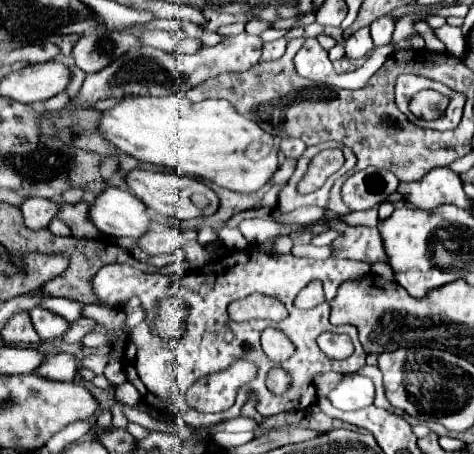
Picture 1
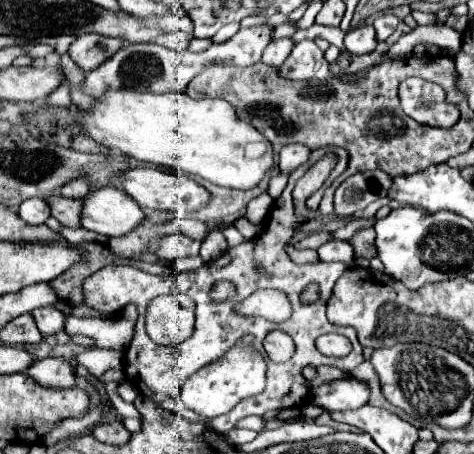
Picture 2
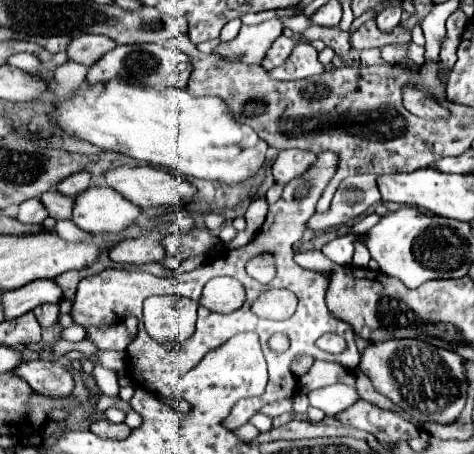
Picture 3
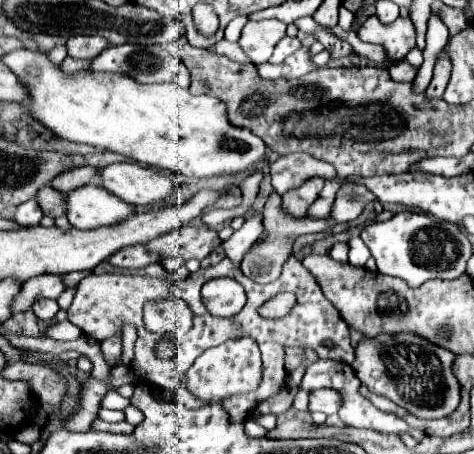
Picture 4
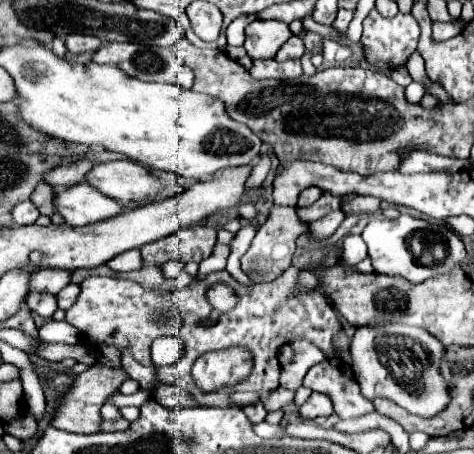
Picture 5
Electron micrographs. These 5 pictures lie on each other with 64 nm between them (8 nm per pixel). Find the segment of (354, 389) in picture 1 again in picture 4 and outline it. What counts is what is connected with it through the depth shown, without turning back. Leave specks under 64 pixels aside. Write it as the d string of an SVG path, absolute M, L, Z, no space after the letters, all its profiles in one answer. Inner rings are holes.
M328 388L310 392L310 402L308 402L308 412L324 412L324 414L336 414L340 408L340 396L336 392L330 392Z

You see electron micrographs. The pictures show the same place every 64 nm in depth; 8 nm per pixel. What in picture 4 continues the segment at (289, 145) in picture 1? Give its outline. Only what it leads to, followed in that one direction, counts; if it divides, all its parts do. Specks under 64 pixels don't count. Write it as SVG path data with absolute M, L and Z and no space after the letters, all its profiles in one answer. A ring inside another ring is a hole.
M288 154L280 156L272 166L272 186L278 196L284 196L290 190L300 188L310 178L336 180L338 174L332 164L320 162L310 154Z

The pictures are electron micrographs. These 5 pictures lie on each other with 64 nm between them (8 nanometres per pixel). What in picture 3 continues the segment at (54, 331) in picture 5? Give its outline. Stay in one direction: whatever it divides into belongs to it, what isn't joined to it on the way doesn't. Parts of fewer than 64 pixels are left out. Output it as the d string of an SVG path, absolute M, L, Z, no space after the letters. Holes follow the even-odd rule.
M68 326L68 328L62 328L60 336L62 336L64 340L78 342L78 340L84 340L84 338L86 338L86 332L84 332L84 328L80 328L80 326Z

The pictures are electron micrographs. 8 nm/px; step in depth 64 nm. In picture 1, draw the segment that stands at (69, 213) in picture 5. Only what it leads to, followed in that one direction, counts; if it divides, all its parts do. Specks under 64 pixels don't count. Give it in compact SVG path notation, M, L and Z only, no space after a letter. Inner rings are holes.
M106 188L104 192L100 192L94 204L90 204L88 216L102 234L116 238L140 238L150 226L144 204L140 204L140 200L132 196L132 192L120 188Z

